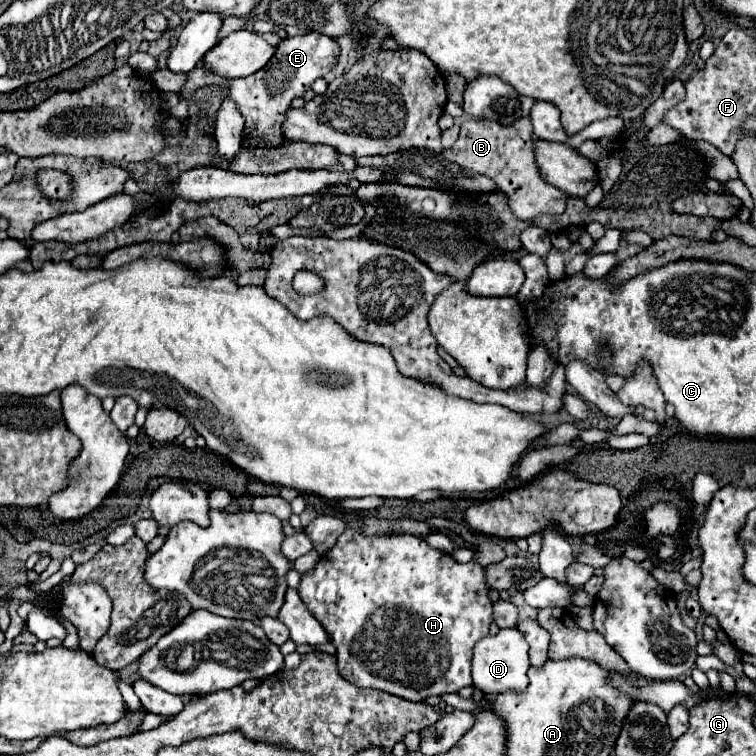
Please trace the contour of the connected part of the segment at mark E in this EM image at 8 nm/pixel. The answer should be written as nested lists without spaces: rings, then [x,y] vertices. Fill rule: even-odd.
[[[309,32],[285,38],[277,46],[275,56],[265,68],[261,68],[253,76],[235,78],[231,82],[231,88],[219,92],[219,96],[231,96],[231,100],[239,104],[239,110],[245,116],[245,128],[251,128],[251,132],[255,132],[255,128],[259,128],[259,132],[267,132],[267,140],[263,140],[263,144],[281,144],[283,138],[271,132],[271,124],[275,124],[275,120],[283,120],[293,98],[303,96],[317,78],[325,76],[331,68],[335,68],[337,56],[339,56],[337,40],[325,34]]]

